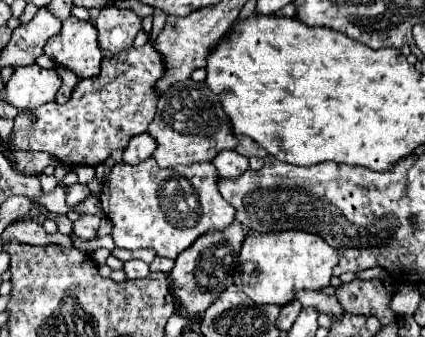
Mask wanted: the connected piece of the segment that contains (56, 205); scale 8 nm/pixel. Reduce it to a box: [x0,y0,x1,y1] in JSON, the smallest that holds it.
[43,187,71,213]

